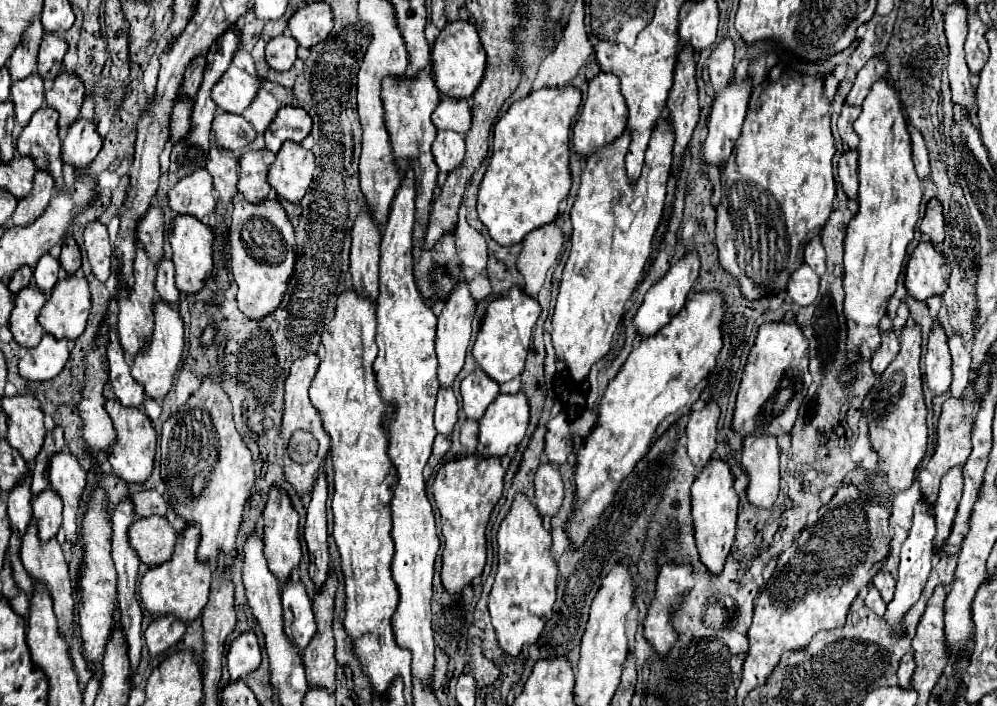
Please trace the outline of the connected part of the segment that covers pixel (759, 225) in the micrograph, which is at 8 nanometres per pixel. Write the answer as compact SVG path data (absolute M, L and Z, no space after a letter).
M782 73L778 81L770 81L768 87L764 87L758 95L758 103L752 109L748 109L750 93L750 79L730 79L728 85L716 93L708 119L708 137L702 147L706 167L726 163L720 177L722 199L716 207L716 245L720 253L720 265L740 281L742 295L752 301L764 295L776 295L778 291L786 289L788 277L804 263L802 255L804 245L810 239L810 231L820 231L824 227L836 197L832 173L836 145L830 133L830 101L824 97L822 79L798 73Z

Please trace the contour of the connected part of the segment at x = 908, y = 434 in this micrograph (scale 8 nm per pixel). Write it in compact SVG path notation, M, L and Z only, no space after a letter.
M916 323L904 325L900 331L900 353L890 367L878 377L864 399L864 417L868 421L868 435L872 447L878 451L884 481L894 491L910 489L918 463L926 453L926 405L920 377L920 345L922 335Z

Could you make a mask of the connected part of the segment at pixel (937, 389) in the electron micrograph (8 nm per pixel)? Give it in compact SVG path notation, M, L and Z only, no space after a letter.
M934 325L928 339L926 351L926 385L934 395L944 395L952 381L952 357L948 349L948 337L944 335L942 325Z

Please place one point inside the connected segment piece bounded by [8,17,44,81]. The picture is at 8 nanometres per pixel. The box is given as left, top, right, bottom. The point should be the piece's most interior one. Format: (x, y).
(22, 63)

